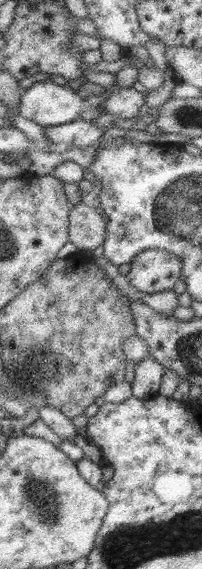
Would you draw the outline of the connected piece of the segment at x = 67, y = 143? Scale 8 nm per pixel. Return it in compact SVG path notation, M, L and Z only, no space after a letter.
M82 119L62 125L43 126L44 136L52 144L51 150L71 148L82 150L92 145L98 145L100 137L106 129L108 127L102 129L97 127L93 121Z

